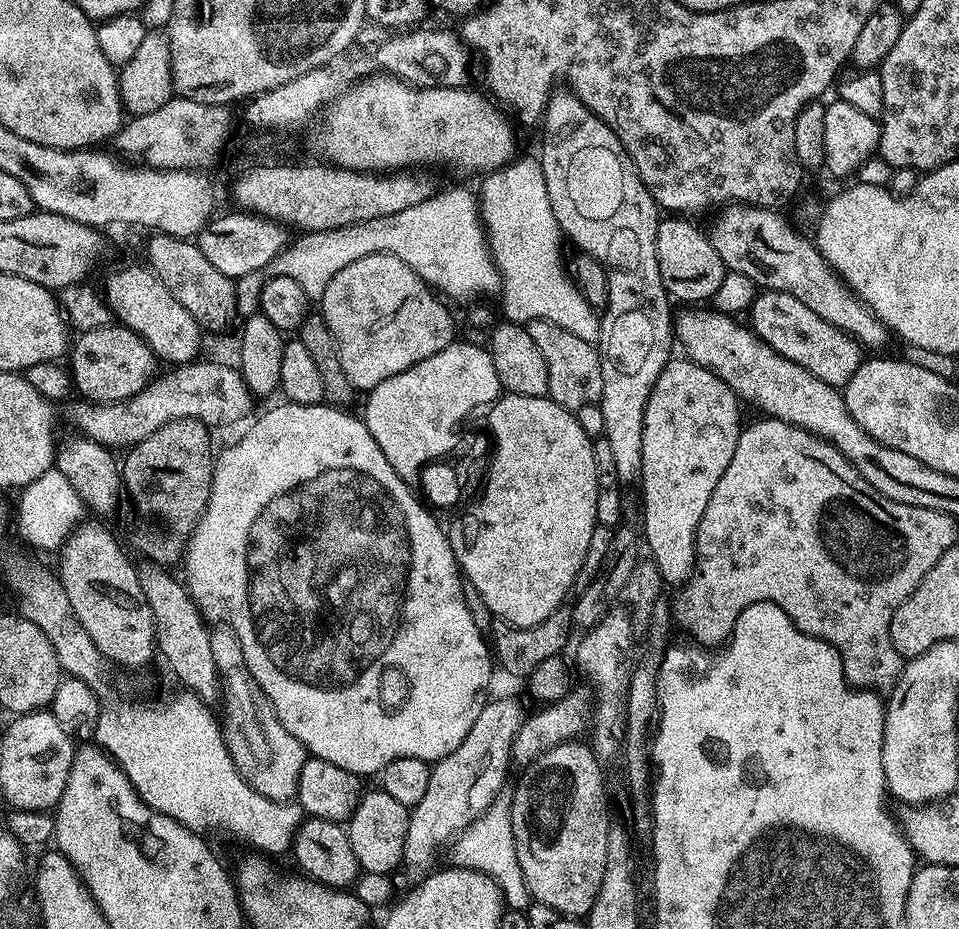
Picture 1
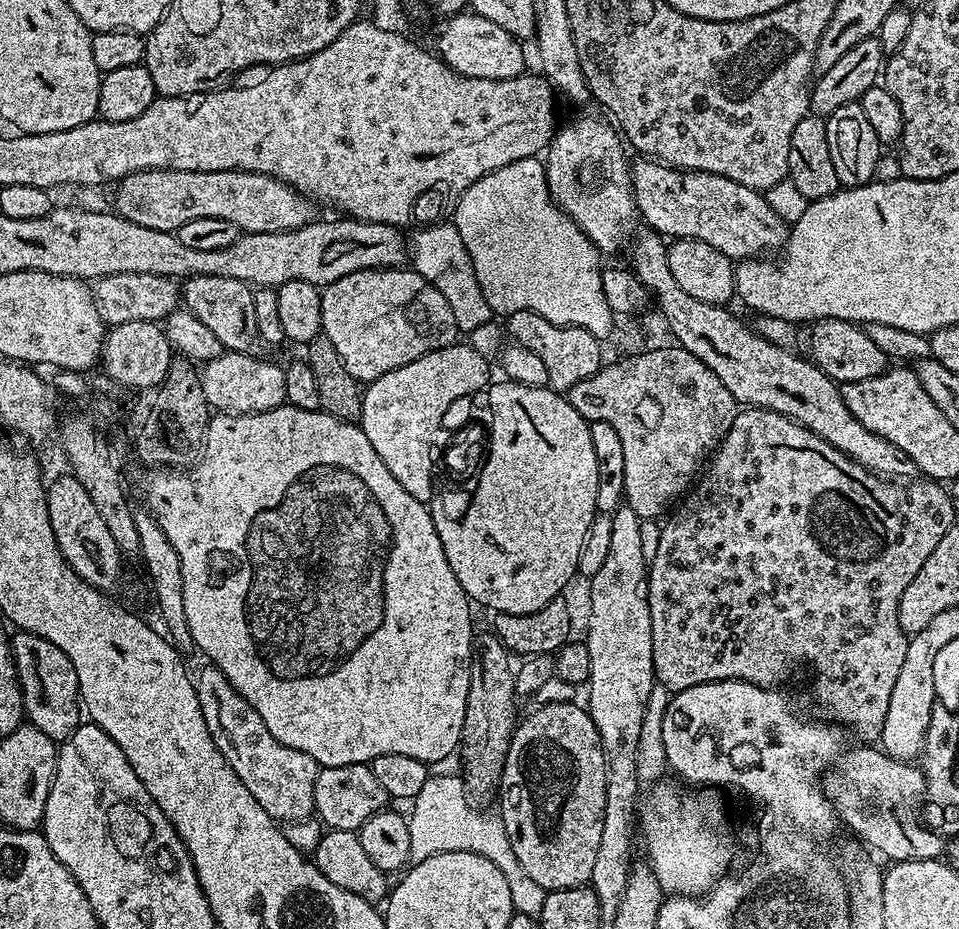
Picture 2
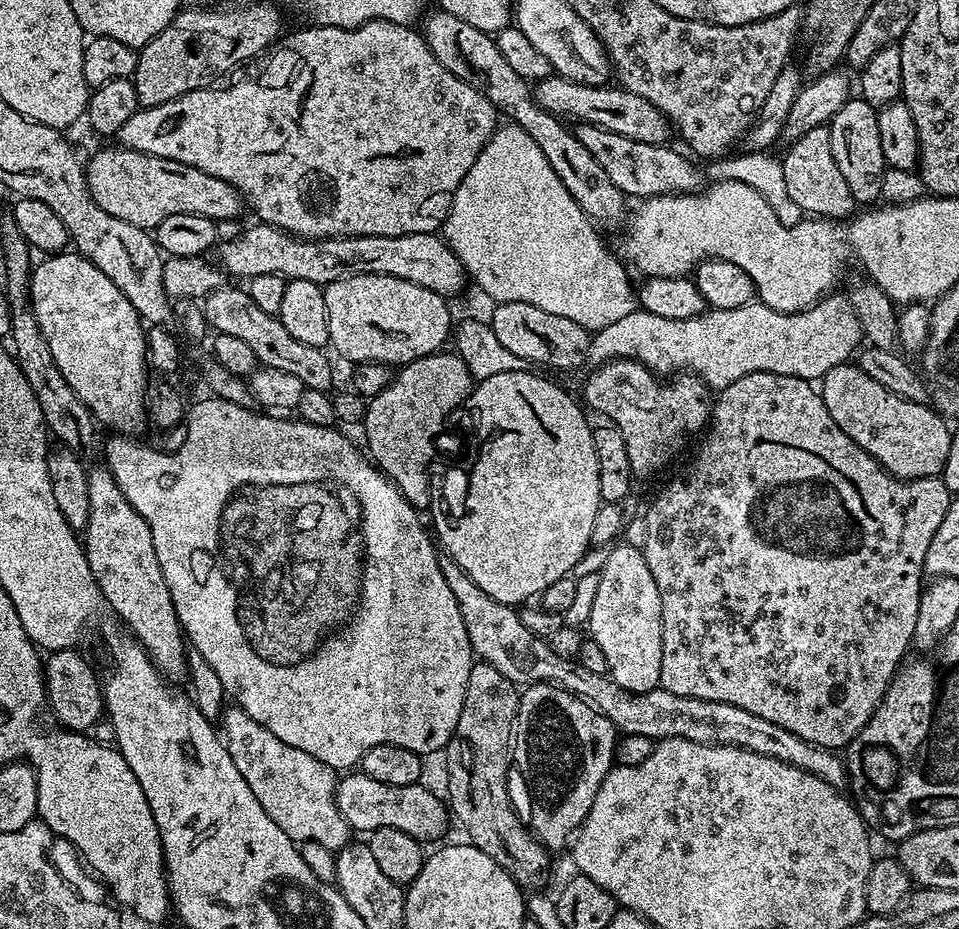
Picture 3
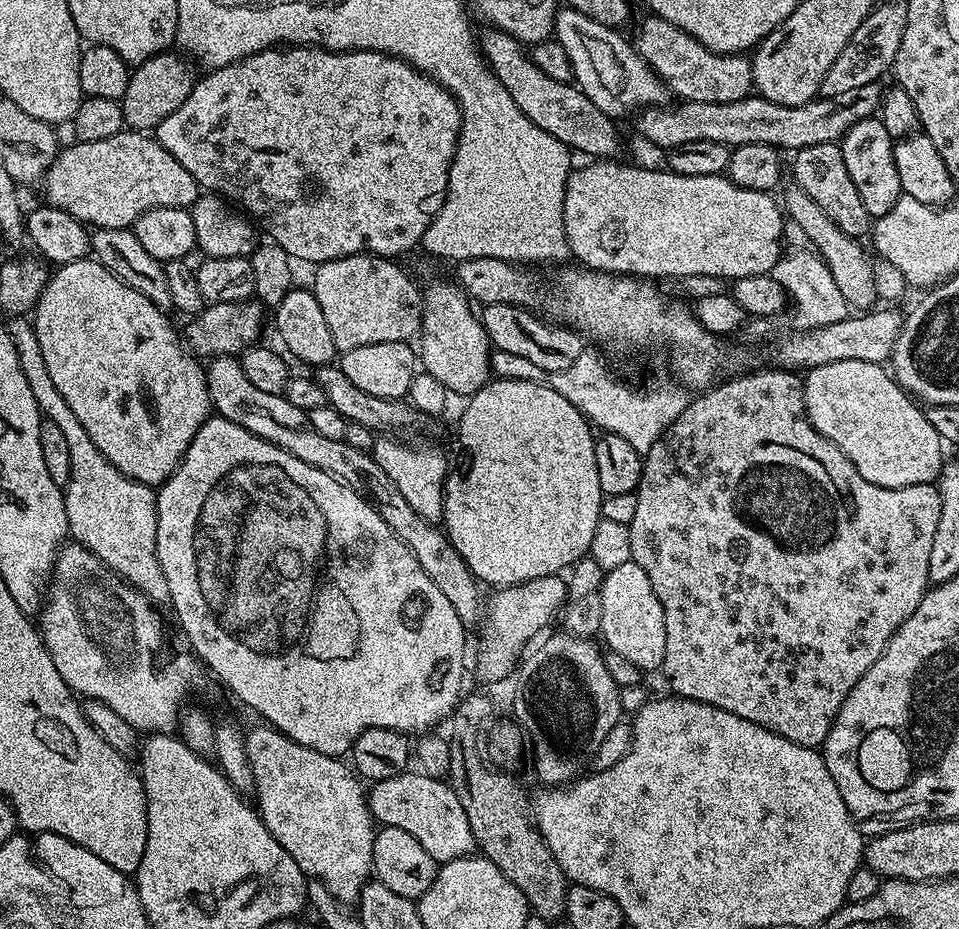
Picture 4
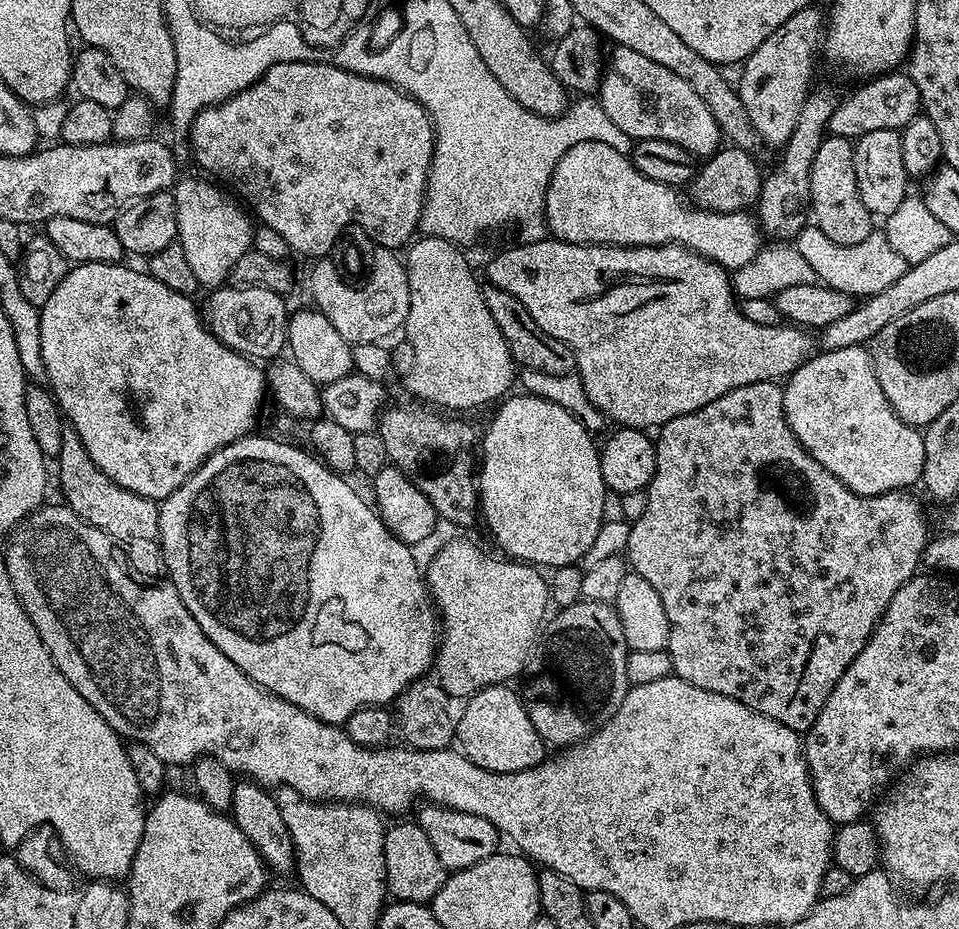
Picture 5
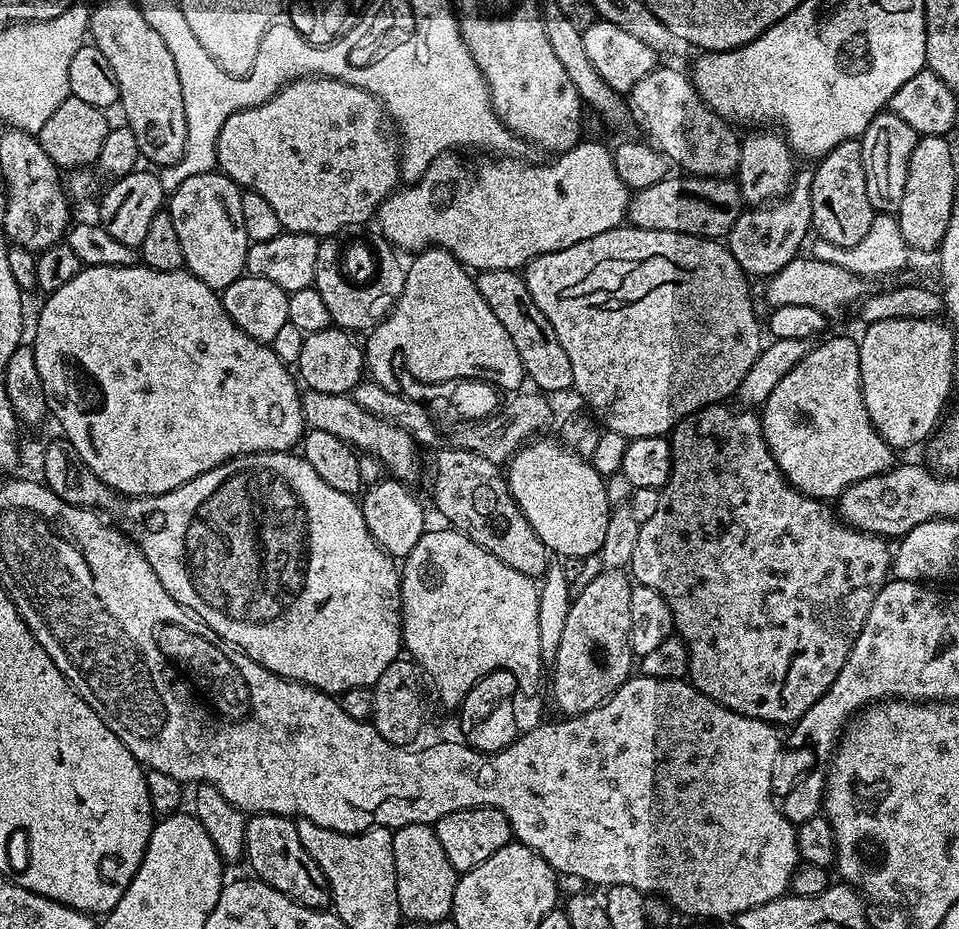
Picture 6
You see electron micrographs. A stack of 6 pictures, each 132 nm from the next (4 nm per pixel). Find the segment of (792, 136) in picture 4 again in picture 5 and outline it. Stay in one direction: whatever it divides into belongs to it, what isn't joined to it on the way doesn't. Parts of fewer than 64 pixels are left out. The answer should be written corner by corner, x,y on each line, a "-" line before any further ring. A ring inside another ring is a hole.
893,70
885,72
883,76
874,76
863,81
861,88
856,88
848,97
841,99
833,108
828,123
828,132
834,136
847,136
859,138
870,134
870,130
882,130
883,128
895,128
903,130
916,116
921,115
920,95
914,86
914,82
908,77
907,71

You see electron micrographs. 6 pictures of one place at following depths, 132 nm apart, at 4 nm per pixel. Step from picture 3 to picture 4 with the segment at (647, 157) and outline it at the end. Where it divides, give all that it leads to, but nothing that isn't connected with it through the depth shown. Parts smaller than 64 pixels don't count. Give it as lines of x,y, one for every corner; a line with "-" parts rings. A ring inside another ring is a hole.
487,29
485,33
480,38
480,49
490,71
498,77
500,84
514,99
518,108
538,126
538,130
546,130
546,134
554,134
554,138
558,138
558,142
562,142
573,153
585,152
588,158
616,158
621,155
619,153
620,132
616,129
617,121
611,116
602,114
602,110
598,110
598,106
594,106
594,102
586,98
582,89
577,88
575,83
554,82
554,78
542,74
542,70
529,58
523,44
508,32
500,29

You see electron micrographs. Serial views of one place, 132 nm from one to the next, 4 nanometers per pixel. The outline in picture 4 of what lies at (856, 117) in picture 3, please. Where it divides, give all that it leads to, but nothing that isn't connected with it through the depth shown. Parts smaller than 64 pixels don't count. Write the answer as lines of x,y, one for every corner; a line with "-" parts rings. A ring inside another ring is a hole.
878,118
859,120
839,141
842,150
842,162
846,162
846,170
850,179
854,181
854,187
858,195
862,197
862,206
866,206
869,217
875,218
886,214
894,202
900,197
900,183
898,182
898,166
894,166
894,150
892,149
894,138
882,126

